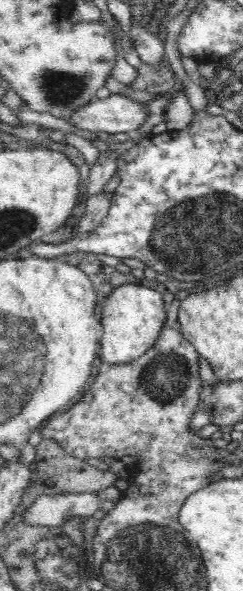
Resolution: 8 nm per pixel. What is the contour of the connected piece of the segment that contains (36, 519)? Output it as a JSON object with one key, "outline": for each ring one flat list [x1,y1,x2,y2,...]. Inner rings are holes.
{"outline":[[98,492,83,494,42,495,25,512,24,520,30,526,55,528,69,518,92,516,99,511,103,498]]}

